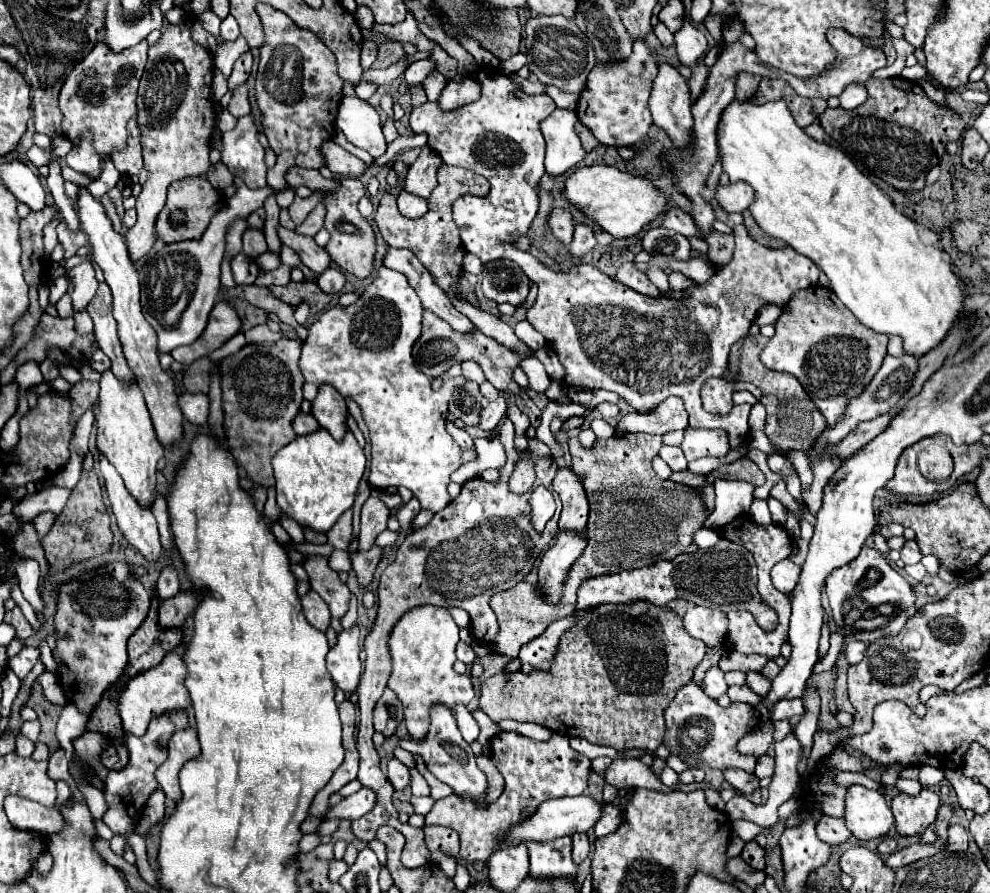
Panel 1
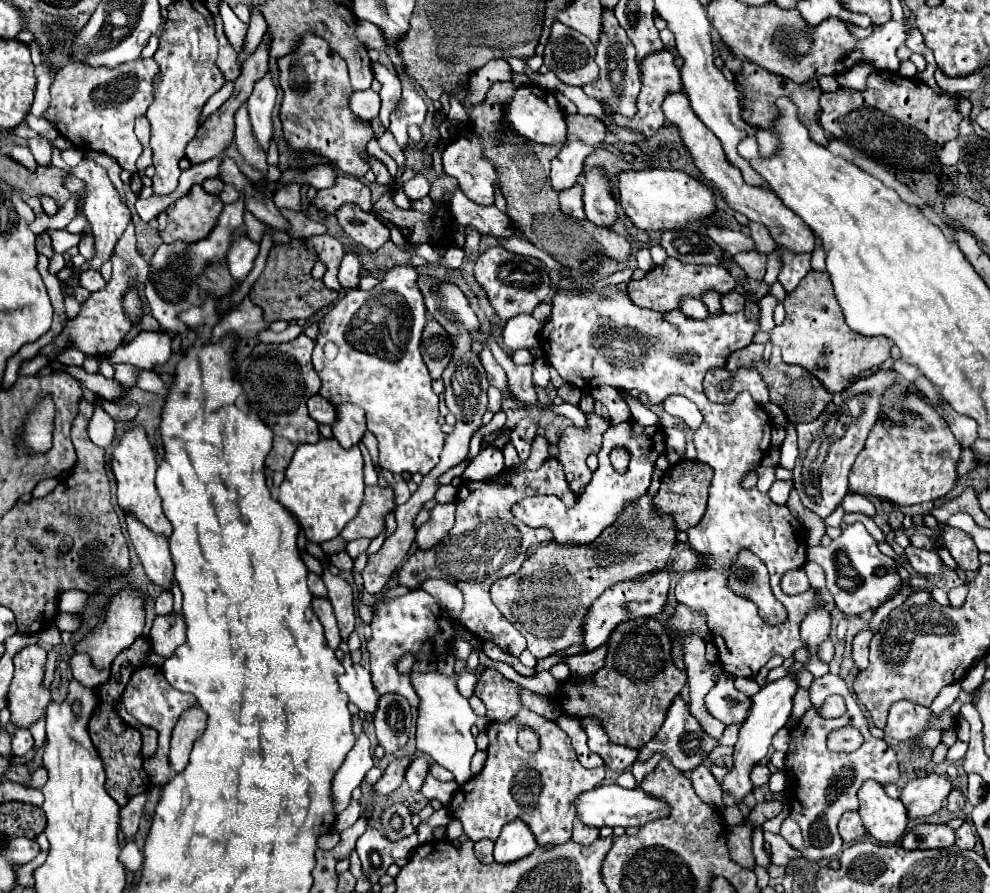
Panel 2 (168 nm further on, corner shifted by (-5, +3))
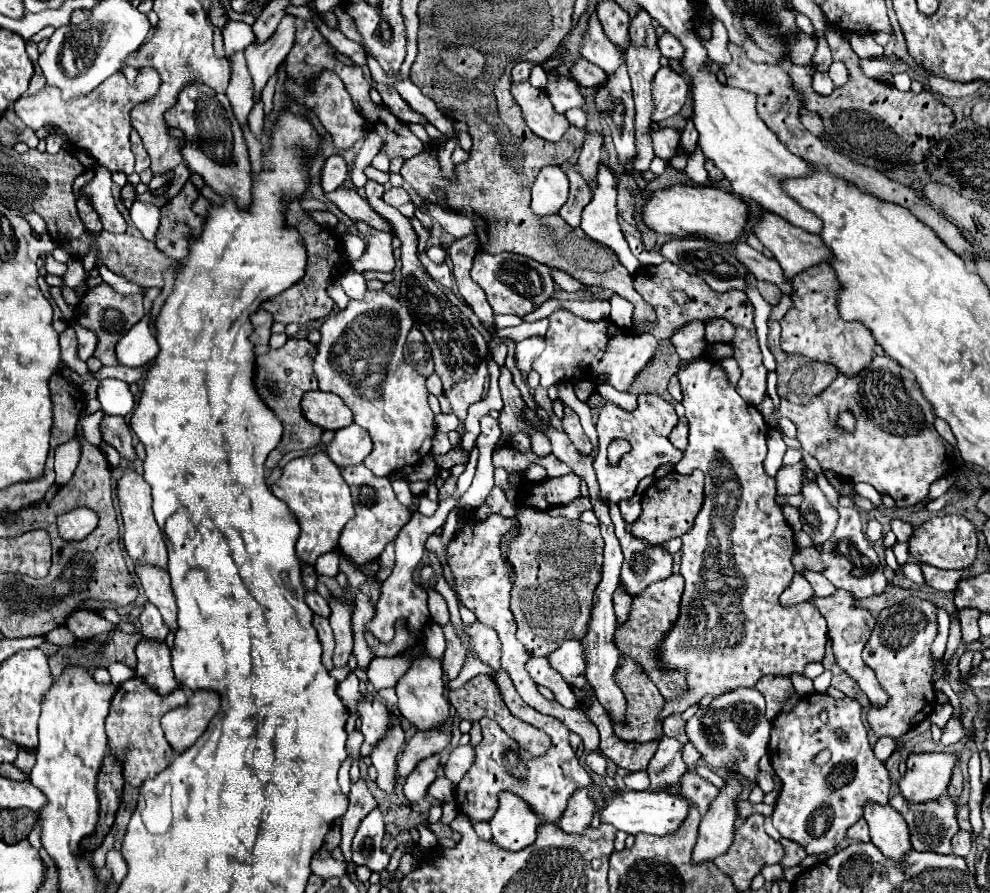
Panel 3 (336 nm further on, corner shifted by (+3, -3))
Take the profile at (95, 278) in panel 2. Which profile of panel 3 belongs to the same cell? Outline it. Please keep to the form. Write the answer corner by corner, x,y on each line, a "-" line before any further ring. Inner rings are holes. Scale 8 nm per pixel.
70,258
70,260
66,262
66,266
68,266
68,270
66,270
66,274
62,276
64,284
68,284
70,288
82,286
82,284
84,284
84,268
82,268
82,262
76,260
76,258

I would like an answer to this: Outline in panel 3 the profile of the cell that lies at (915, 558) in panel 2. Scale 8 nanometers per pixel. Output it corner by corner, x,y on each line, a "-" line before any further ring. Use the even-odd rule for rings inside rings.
922,566
922,572
928,586
936,590
944,590
944,592
956,590
958,582
964,578
964,570
940,570
932,566

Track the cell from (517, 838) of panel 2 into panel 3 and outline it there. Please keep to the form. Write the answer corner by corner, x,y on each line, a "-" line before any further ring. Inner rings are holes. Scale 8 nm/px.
500,792
498,810
490,820
490,826
492,826
492,836
494,836
496,844
514,852
514,850
522,850
522,848
530,846
536,840
538,818
536,818
536,814
532,814
532,808
528,806
528,802
524,802
522,798
516,798
512,792

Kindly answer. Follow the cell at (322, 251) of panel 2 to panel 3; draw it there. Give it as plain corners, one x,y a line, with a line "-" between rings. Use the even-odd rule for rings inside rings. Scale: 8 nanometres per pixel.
334,280
332,284
330,284
330,288
328,288
328,296
336,302
336,306
340,308
340,310
344,310
344,306
348,306
348,296
344,294
344,290
342,290
342,286
340,286
340,282
338,280

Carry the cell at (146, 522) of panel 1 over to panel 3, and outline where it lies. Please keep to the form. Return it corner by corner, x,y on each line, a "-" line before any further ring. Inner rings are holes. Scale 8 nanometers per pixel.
144,564
144,566
136,566
136,576
140,578
146,598
160,610
164,622
170,626
170,632
176,632
178,630
176,598
172,596
168,572

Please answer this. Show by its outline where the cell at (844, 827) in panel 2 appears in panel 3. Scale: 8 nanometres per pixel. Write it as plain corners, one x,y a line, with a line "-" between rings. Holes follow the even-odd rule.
860,818
860,820
848,830
848,838
852,838
852,840
860,840
860,842
870,842
868,824
864,822
864,818

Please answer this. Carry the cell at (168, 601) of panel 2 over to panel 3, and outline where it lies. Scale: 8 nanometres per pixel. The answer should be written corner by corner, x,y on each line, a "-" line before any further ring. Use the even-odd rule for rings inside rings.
146,602
146,608
140,616
140,630
144,640
160,640
164,642
168,636
168,626
164,624
158,608
150,602

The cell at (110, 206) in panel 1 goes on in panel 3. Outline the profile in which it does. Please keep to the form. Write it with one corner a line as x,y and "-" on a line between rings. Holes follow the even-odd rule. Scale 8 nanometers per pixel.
102,282
96,288
88,288
86,294
80,298
76,312
82,312
82,326
86,326
88,330
98,334
98,348
94,352
94,356
104,364
104,366
118,366
116,360
116,344
118,340
136,324
140,322
140,318
144,316
144,308
142,308
142,296
122,296
118,294
112,286
108,286
106,282

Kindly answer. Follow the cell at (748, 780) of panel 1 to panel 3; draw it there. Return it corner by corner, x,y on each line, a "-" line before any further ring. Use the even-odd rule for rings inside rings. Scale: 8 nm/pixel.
760,772
758,774
758,786
768,794
768,792
772,792
772,790
776,790
776,786
778,786
778,782
776,782
776,778
774,778
774,774
768,774
768,772

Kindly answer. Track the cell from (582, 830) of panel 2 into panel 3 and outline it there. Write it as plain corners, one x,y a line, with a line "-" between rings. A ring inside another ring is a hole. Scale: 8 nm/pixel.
580,788
576,790
576,794
572,794
568,810
564,810
564,814
560,816
558,826
568,834
580,834
592,822
592,810
594,806
588,796
588,788

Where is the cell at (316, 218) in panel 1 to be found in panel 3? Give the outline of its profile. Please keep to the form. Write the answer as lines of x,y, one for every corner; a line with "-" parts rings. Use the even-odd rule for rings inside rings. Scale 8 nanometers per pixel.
340,186
338,190
326,194
326,198
330,202
334,202
346,216
350,216
354,222
366,222
376,230
382,232
392,232
392,226
388,226
386,218
380,218
380,214
376,214
372,210
372,206
368,204
368,200
364,200
354,188
346,188

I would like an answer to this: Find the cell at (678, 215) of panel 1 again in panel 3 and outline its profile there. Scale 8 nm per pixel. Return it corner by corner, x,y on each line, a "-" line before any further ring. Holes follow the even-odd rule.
740,242
734,250
736,258
746,264
746,268
756,276
756,280
768,280
780,288
784,294
792,294
792,280
786,280
784,270
776,260
766,258
762,252
750,248
746,242

